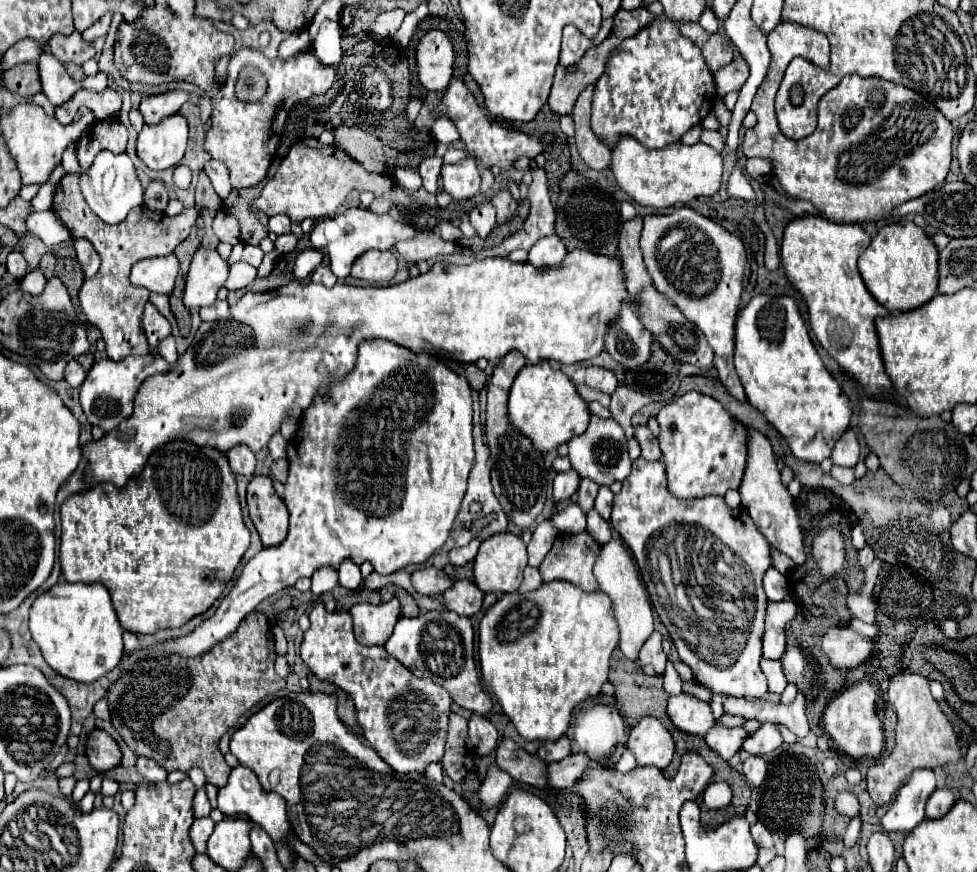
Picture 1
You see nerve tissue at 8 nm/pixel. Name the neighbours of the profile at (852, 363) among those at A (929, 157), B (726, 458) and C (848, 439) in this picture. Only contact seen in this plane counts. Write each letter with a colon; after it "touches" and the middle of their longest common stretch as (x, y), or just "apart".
A: touches (838, 223)
B: apart
C: apart

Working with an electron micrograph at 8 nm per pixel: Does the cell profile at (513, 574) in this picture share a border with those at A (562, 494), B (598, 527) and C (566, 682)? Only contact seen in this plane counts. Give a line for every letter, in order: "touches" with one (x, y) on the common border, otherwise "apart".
A: apart
B: apart
C: touches (509, 592)

